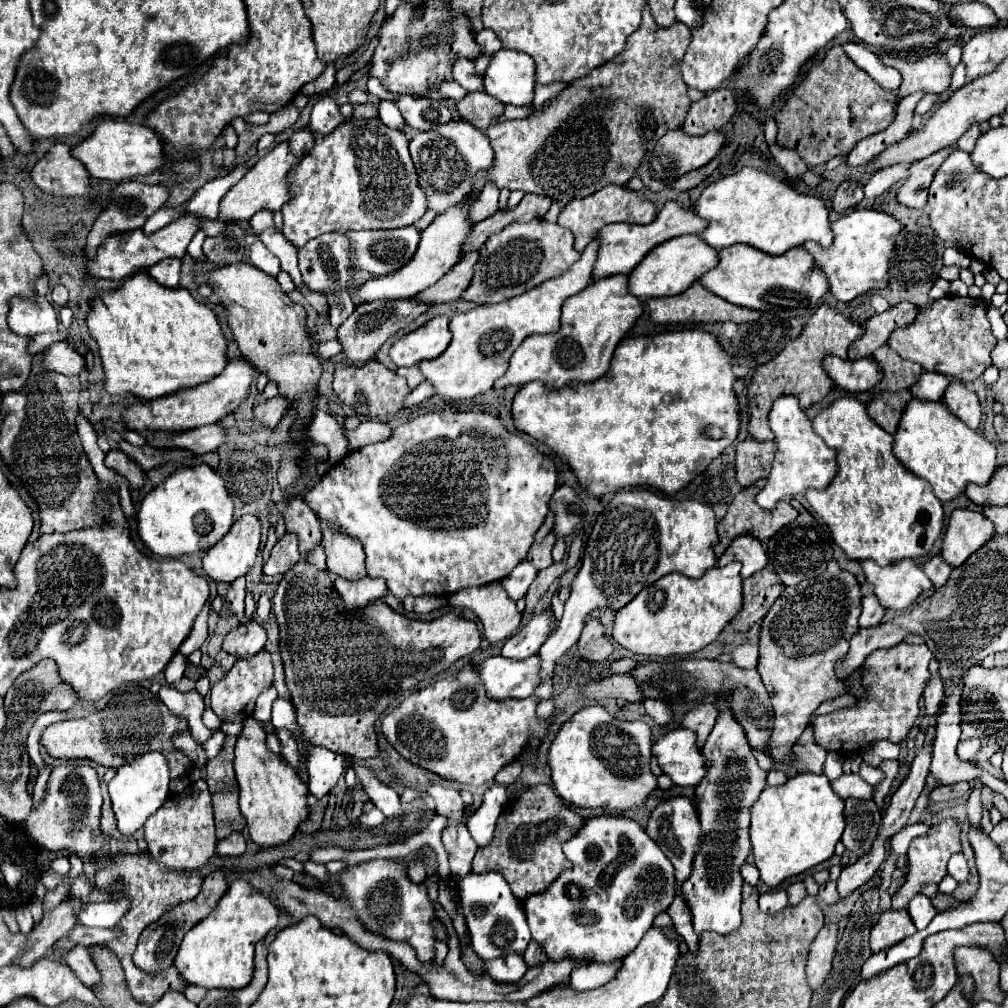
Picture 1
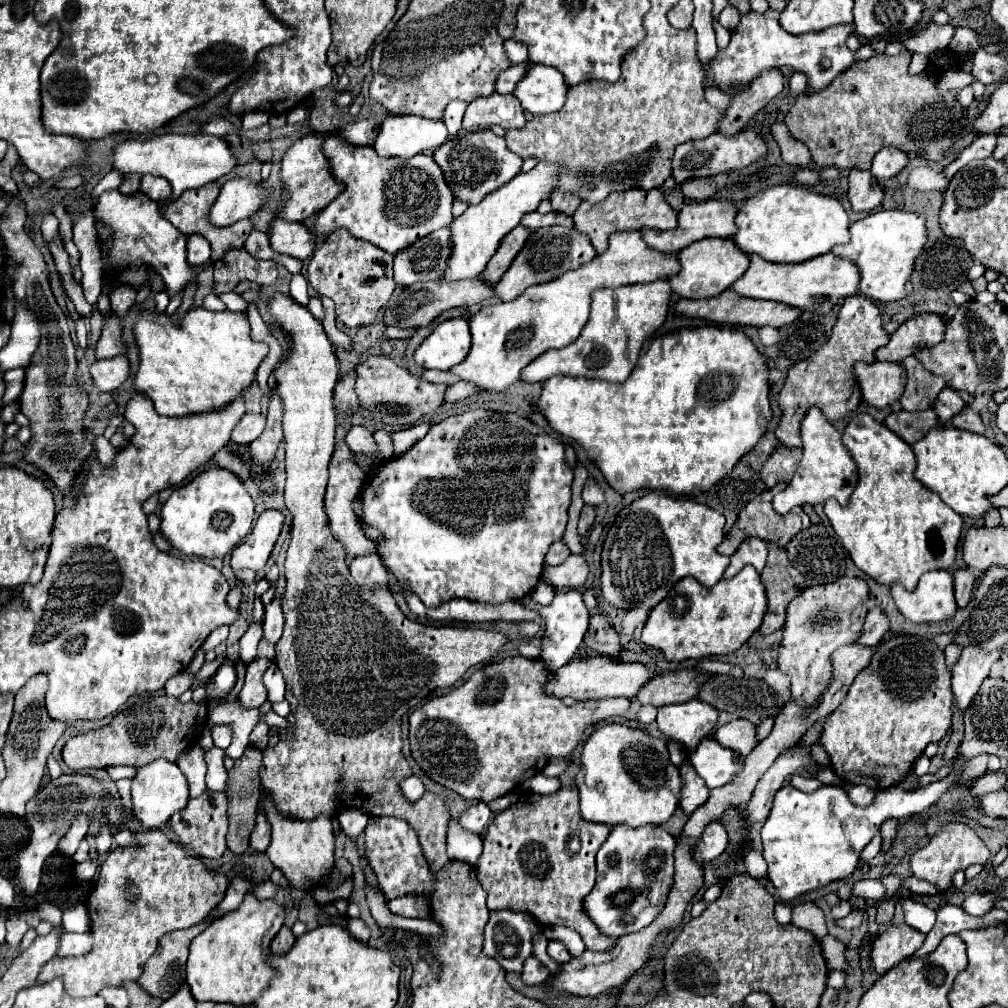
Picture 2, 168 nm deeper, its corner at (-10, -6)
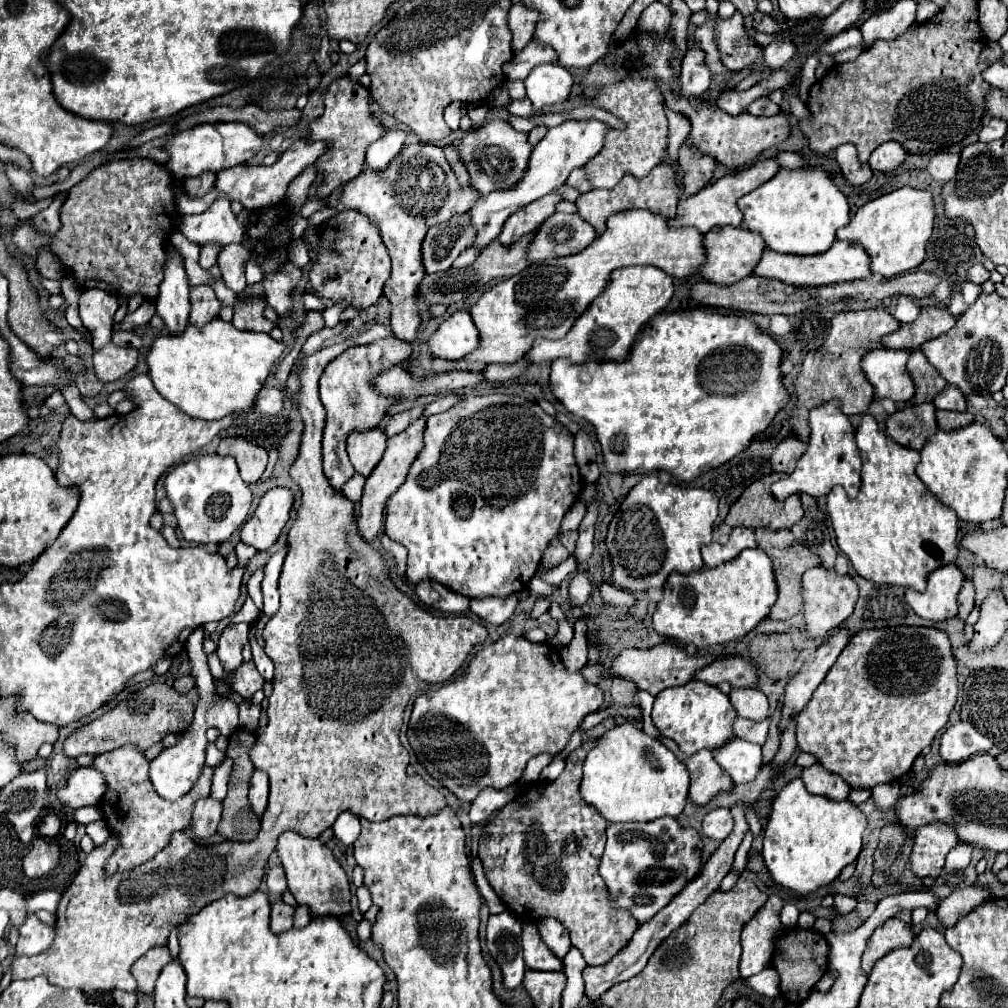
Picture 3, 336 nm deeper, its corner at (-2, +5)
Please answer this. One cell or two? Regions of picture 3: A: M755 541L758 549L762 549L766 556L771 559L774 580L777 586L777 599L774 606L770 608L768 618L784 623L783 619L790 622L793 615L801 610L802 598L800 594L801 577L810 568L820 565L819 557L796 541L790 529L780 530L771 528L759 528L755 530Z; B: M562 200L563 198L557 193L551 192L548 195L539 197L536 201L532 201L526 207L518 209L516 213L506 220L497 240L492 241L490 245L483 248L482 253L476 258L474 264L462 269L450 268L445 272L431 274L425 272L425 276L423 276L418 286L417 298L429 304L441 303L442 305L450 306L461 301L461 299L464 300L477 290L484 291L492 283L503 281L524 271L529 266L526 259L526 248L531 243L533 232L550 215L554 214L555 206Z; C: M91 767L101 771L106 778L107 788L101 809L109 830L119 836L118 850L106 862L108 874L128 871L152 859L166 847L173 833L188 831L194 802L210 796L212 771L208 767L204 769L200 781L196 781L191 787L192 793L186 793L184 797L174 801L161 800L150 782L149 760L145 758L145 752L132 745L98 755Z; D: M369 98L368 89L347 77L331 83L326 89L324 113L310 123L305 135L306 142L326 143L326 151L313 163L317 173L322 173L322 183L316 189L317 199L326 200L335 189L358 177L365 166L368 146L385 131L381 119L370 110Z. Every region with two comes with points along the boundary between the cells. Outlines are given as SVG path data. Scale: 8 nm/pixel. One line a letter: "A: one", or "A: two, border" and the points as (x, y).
A: one
B: two, border (532, 233), (527, 232), (509, 245), (503, 245), (497, 240)
C: one
D: one

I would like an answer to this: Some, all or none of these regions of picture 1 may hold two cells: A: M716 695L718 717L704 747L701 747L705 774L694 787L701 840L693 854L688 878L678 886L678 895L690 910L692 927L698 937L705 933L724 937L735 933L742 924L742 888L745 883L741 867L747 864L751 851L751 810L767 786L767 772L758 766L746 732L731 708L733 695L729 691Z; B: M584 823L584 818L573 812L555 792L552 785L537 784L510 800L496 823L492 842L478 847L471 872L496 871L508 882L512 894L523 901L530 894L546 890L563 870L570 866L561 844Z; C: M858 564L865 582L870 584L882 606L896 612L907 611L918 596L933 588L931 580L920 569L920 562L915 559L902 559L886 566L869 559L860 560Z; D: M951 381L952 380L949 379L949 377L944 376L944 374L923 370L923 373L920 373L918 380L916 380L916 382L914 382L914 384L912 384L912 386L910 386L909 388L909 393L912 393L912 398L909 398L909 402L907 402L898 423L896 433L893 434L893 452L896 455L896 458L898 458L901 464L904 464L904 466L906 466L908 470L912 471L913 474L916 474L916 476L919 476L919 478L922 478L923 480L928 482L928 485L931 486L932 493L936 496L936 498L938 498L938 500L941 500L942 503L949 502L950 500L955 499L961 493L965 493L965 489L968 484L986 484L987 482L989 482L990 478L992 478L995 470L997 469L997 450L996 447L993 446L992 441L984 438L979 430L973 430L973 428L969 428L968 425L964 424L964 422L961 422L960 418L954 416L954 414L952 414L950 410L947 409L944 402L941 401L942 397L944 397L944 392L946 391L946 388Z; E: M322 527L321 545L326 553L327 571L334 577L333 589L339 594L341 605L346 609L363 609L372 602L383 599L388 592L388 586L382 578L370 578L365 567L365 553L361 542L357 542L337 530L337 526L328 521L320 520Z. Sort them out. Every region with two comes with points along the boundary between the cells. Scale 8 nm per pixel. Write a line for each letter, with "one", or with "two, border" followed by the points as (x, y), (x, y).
A: one
B: one
C: one
D: two, border (912, 397), (915, 395), (925, 400), (940, 401)
E: two, border (366, 575), (358, 580), (346, 580), (338, 576), (334, 578)

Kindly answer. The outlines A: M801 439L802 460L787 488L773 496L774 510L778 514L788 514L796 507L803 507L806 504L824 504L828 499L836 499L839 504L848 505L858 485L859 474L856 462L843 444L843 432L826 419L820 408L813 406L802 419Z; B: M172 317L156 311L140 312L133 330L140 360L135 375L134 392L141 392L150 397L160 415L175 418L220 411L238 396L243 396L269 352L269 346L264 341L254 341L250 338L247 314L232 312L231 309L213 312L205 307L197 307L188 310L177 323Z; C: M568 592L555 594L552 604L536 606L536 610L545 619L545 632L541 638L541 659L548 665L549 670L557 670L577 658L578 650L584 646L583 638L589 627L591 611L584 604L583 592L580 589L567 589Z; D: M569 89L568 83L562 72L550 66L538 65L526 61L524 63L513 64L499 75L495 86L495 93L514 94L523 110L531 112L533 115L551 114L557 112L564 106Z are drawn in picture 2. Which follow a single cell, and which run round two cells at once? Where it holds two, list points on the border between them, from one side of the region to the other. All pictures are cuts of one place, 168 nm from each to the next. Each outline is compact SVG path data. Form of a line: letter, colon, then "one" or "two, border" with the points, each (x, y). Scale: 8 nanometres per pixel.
A: one
B: one
C: one
D: two, border (531, 63), (514, 88), (513, 93)

